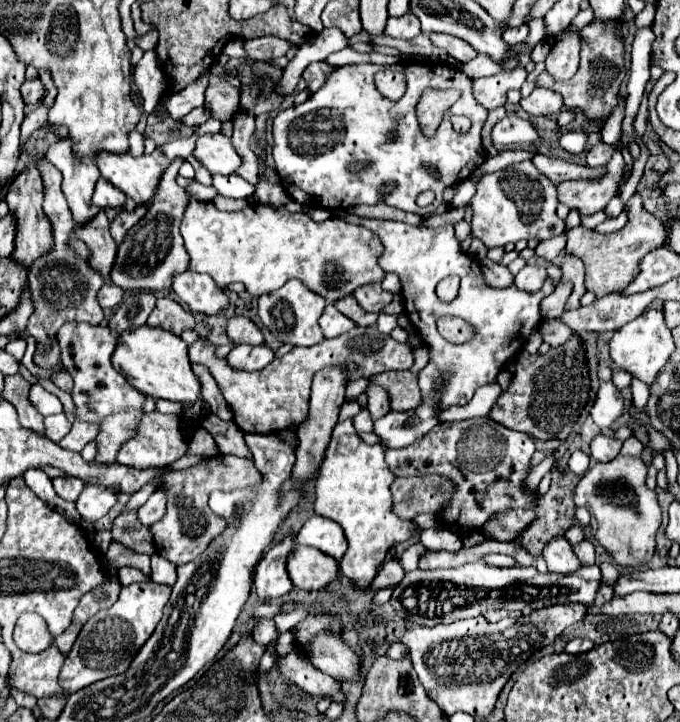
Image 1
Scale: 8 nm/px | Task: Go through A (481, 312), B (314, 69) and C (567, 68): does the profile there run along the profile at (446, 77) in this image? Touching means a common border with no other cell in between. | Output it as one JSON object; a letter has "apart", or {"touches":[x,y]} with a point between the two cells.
{"A":{"touches":[339,209]},"B":{"touches":[323,81]},"C":"apart"}

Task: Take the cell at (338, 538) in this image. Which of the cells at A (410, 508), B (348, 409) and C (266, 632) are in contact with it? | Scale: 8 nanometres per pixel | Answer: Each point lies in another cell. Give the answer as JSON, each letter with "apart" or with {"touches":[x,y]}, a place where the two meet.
{"A":"apart","B":"apart","C":"apart"}

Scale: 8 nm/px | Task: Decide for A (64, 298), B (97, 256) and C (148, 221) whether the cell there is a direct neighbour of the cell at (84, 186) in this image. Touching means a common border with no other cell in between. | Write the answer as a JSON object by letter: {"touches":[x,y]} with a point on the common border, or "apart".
{"A":{"touches":[61,187]},"B":{"touches":[88,218]},"C":"apart"}

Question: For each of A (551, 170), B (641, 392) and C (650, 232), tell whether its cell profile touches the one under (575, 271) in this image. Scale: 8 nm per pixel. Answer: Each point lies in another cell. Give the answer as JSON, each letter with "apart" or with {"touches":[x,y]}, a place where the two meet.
{"A":"apart","B":"apart","C":{"touches":[583,267]}}

